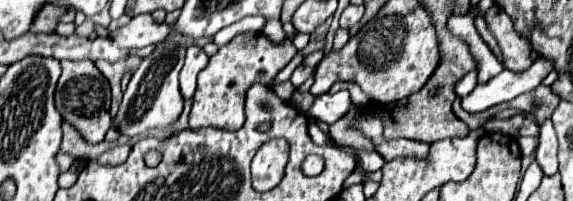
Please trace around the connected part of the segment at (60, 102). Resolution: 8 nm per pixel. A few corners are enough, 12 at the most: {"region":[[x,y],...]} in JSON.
{"region":[[62,61],[56,109],[88,143],[112,125],[92,61]]}

